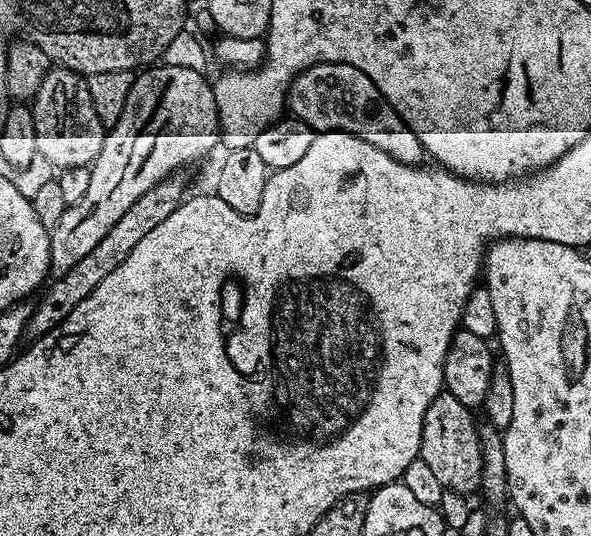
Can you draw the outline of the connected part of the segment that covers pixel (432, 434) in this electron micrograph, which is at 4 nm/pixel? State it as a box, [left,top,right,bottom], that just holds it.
[419,393,483,495]

